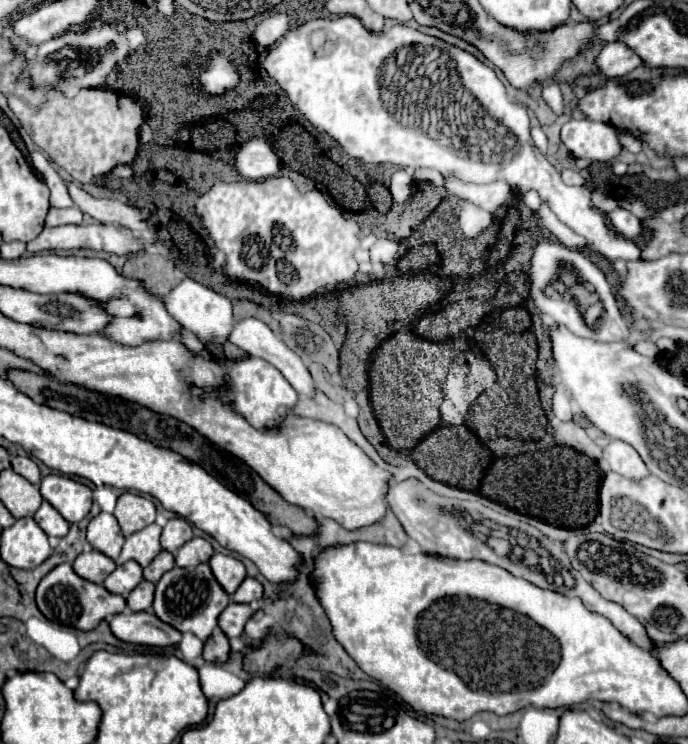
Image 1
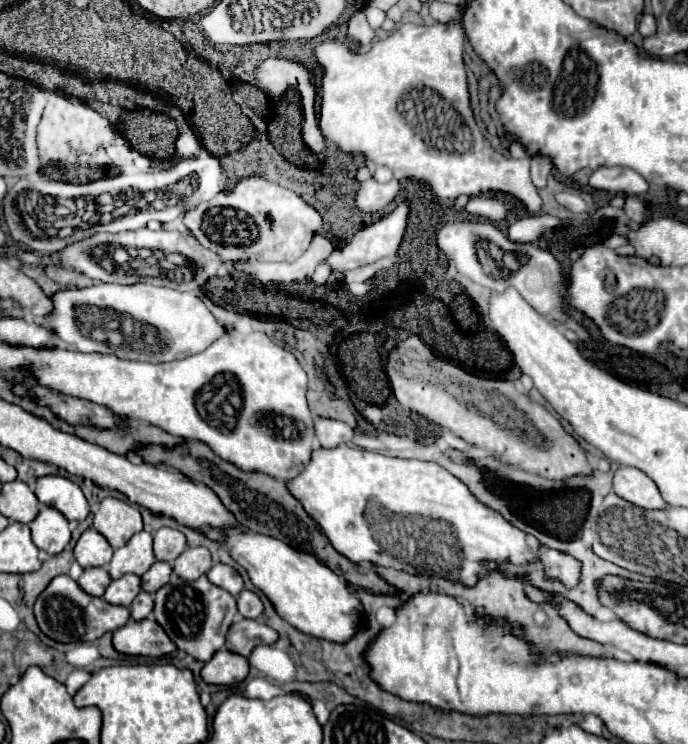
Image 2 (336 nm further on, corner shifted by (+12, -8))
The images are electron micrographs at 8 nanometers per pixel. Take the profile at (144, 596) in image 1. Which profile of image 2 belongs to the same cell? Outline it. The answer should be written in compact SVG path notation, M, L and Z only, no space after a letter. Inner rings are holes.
M140 592L136 600L130 604L130 614L134 620L144 620L146 616L152 614L154 608L154 598L148 592Z

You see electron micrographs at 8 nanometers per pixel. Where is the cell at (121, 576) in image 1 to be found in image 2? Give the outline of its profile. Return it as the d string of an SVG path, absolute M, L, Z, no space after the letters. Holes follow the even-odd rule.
M124 574L122 578L110 582L110 586L106 588L104 600L110 604L118 604L118 606L128 608L140 590L142 590L140 588L140 576Z

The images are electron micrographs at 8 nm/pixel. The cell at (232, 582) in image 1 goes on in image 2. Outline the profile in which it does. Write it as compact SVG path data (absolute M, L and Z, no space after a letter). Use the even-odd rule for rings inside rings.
M220 566L220 576L208 576L208 578L210 578L212 584L224 588L232 596L238 596L240 590L244 588L240 574L234 568L230 568L230 566Z

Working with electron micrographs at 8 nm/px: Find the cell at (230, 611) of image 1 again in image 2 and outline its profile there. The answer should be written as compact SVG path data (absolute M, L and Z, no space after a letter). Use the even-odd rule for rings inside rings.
M240 618L238 622L234 622L228 630L226 636L226 648L234 654L240 656L248 656L252 652L252 648L260 642L260 644L274 644L278 640L278 632L272 630L266 624L260 624L256 620L248 620L248 618Z

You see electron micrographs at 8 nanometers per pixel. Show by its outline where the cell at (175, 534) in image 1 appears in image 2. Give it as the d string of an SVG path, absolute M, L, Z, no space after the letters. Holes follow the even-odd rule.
M160 528L154 532L154 556L172 564L186 550L186 538L180 530Z

